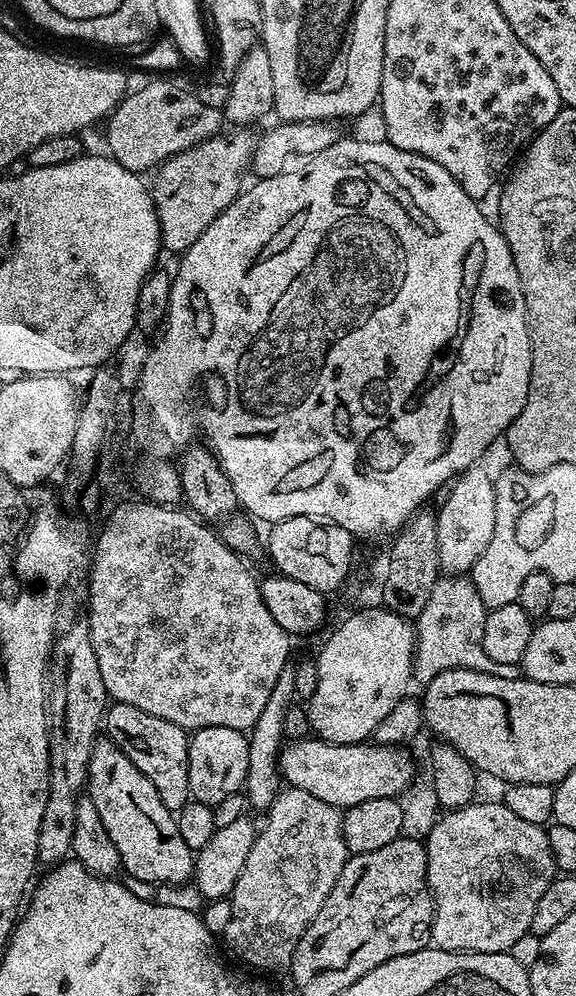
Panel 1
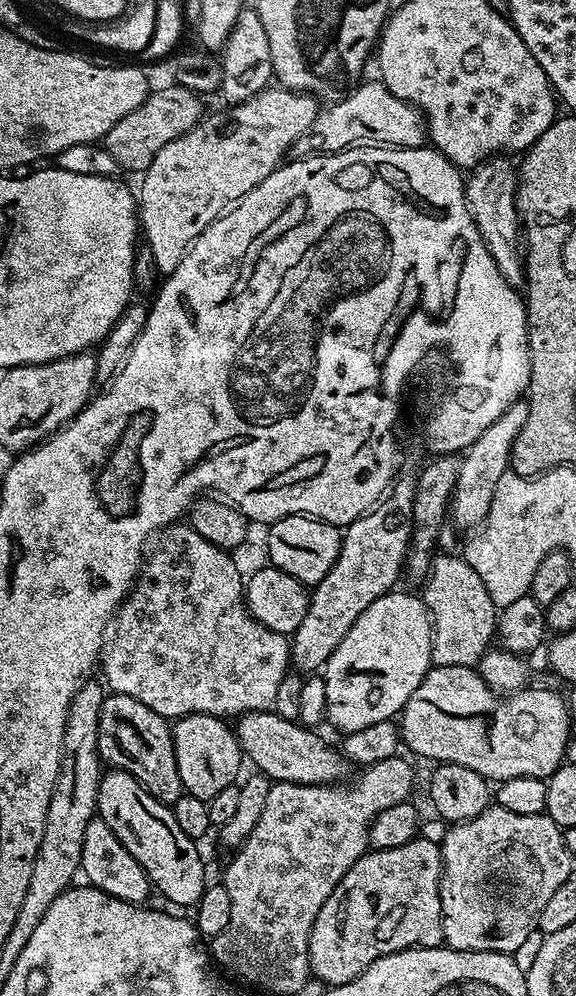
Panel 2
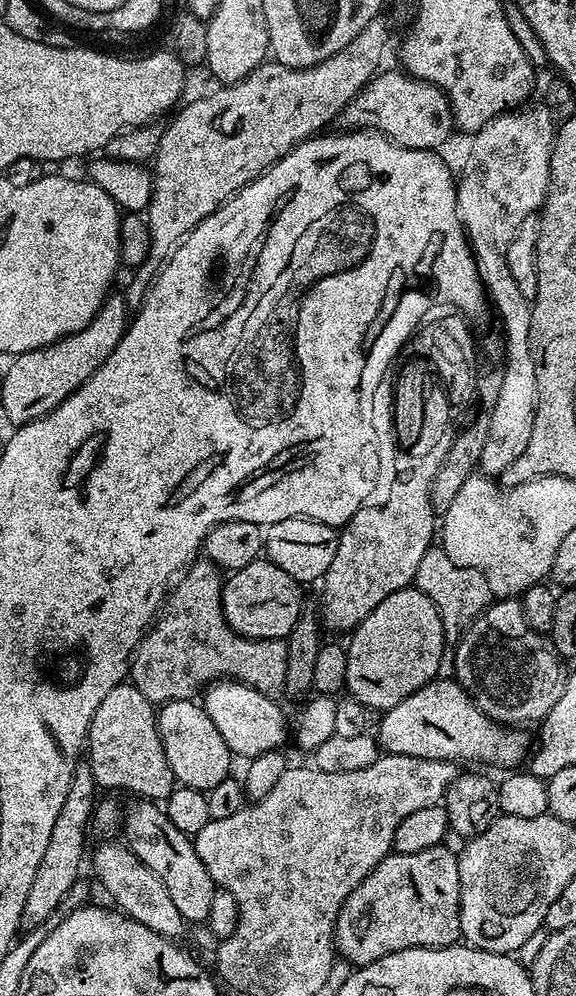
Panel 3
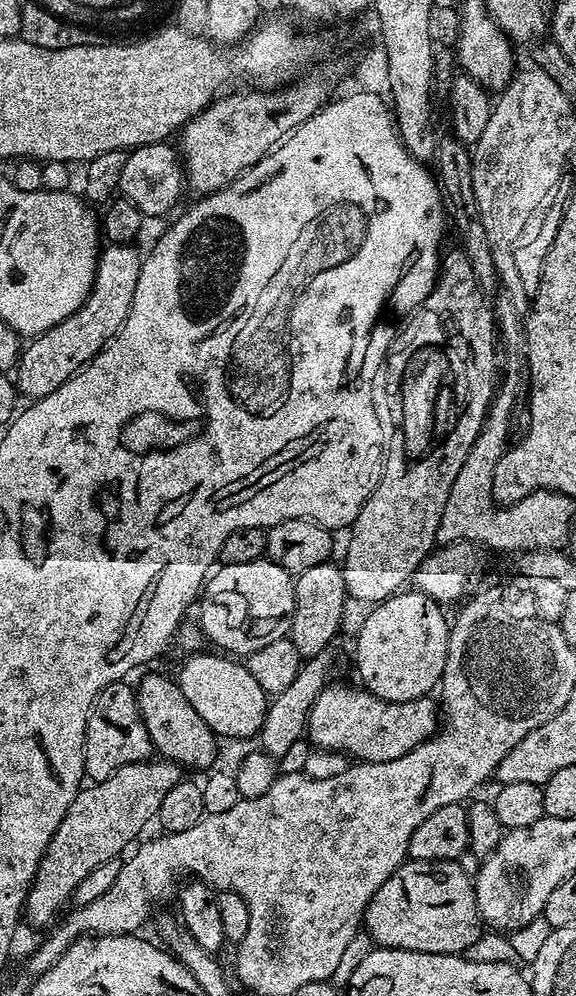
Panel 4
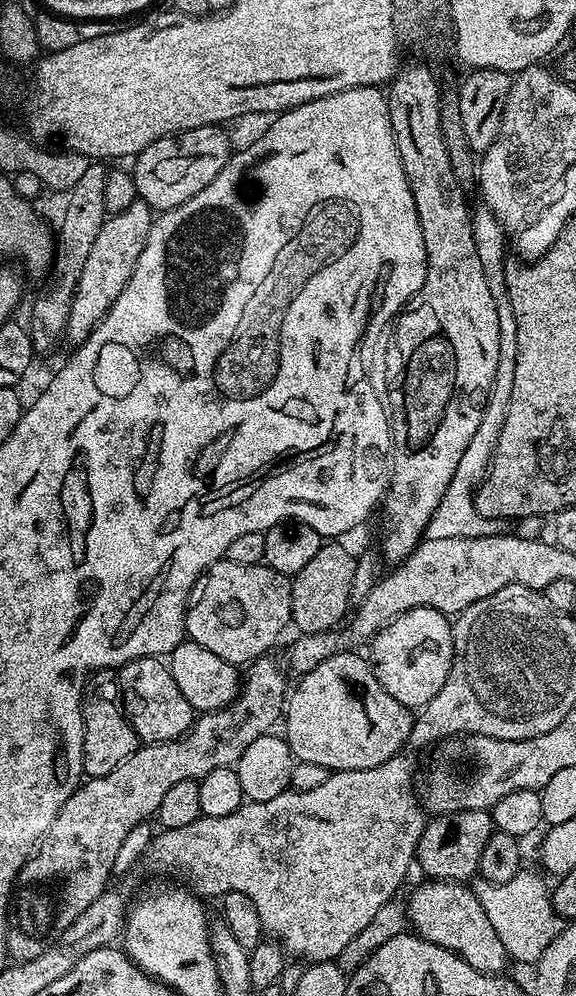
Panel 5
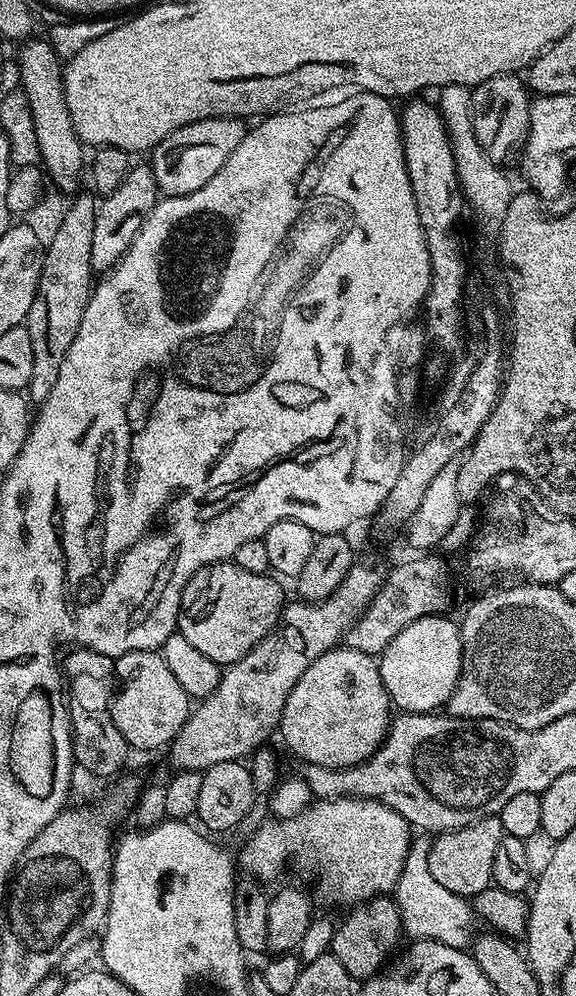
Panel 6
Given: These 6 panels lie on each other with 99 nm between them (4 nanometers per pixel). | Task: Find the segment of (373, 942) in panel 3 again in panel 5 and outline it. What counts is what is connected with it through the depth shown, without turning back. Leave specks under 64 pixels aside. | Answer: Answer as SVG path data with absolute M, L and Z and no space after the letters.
M428 878L423 881L412 892L412 897L406 900L406 920L409 925L414 927L415 935L421 936L426 942L430 942L434 946L442 946L446 950L456 953L470 966L474 966L474 970L486 972L489 974L500 974L505 970L504 967L510 964L510 957L506 947L502 944L501 939L494 932L494 927L490 924L486 913L482 910L482 905L471 892L469 885L464 882L455 880L438 880Z

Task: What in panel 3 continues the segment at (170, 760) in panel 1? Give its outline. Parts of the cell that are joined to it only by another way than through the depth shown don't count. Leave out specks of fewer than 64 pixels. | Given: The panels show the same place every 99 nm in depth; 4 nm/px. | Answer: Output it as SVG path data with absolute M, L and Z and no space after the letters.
M130 682L114 686L102 702L98 702L98 710L94 710L94 718L88 727L88 739L86 741L86 763L90 766L92 777L101 789L125 788L133 792L133 797L143 798L153 802L163 802L171 794L176 779L170 770L170 762L166 762L166 750L162 750L162 738L158 734L156 725L157 709Z

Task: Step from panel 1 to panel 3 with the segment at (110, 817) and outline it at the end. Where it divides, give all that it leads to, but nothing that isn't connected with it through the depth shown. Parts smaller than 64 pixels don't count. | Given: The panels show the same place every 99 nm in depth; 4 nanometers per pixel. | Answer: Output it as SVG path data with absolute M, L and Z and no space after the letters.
M143 798L132 803L136 804L125 807L122 812L122 833L128 839L124 839L126 847L165 884L182 918L189 925L203 925L210 914L210 898L214 898L217 886L206 866L202 866L202 858L198 858L193 837L182 834L159 803Z

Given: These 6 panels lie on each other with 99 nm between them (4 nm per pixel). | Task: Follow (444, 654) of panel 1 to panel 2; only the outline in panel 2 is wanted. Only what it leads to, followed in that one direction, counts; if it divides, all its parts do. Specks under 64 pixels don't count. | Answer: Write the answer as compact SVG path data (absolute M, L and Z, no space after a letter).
M435 555L422 587L422 599L432 619L434 666L477 665L495 637L498 609L474 568L459 555Z

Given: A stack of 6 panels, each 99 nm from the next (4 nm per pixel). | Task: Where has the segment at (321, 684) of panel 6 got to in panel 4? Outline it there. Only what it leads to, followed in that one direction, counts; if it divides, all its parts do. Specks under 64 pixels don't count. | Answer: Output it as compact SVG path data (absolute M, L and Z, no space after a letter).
M329 683L321 690L313 708L309 712L306 736L317 749L342 752L349 758L360 762L390 762L394 758L402 758L402 754L410 754L422 741L435 736L438 731L438 704L435 699L421 698L410 702L388 702L370 694L363 686L351 688L348 684Z

